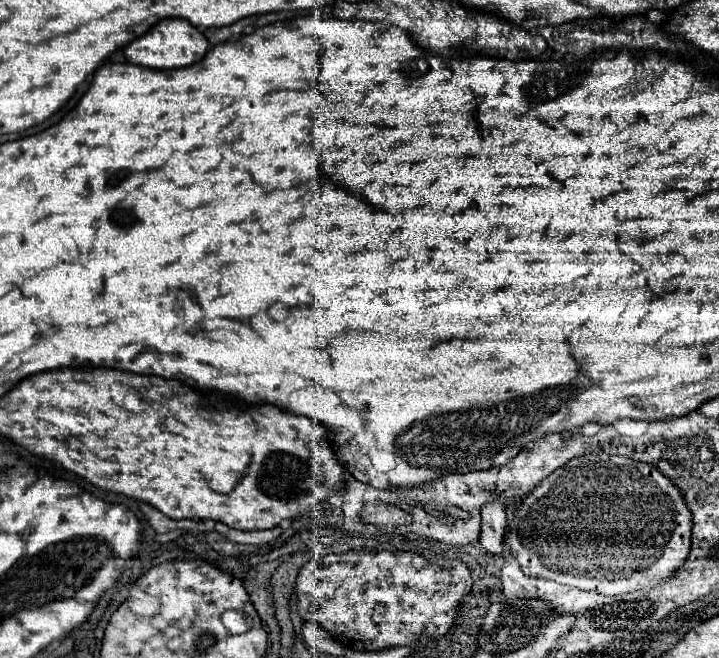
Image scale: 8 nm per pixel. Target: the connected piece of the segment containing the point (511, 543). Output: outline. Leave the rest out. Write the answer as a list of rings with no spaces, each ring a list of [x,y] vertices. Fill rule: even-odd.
[[[601,453],[601,455],[575,457],[567,465],[559,467],[549,477],[545,477],[515,509],[503,543],[517,557],[519,567],[529,577],[543,577],[543,579],[551,579],[551,581],[557,581],[561,585],[577,587],[583,591],[597,591],[601,595],[623,595],[623,593],[631,593],[631,591],[649,591],[649,589],[659,587],[659,583],[677,577],[677,573],[681,571],[681,567],[685,565],[685,561],[689,559],[689,553],[691,553],[691,527],[693,527],[693,515],[685,503],[681,489],[673,483],[673,479],[669,479],[665,473],[661,473],[651,463],[641,463],[641,461],[635,461],[629,457],[617,457],[617,455]]]

